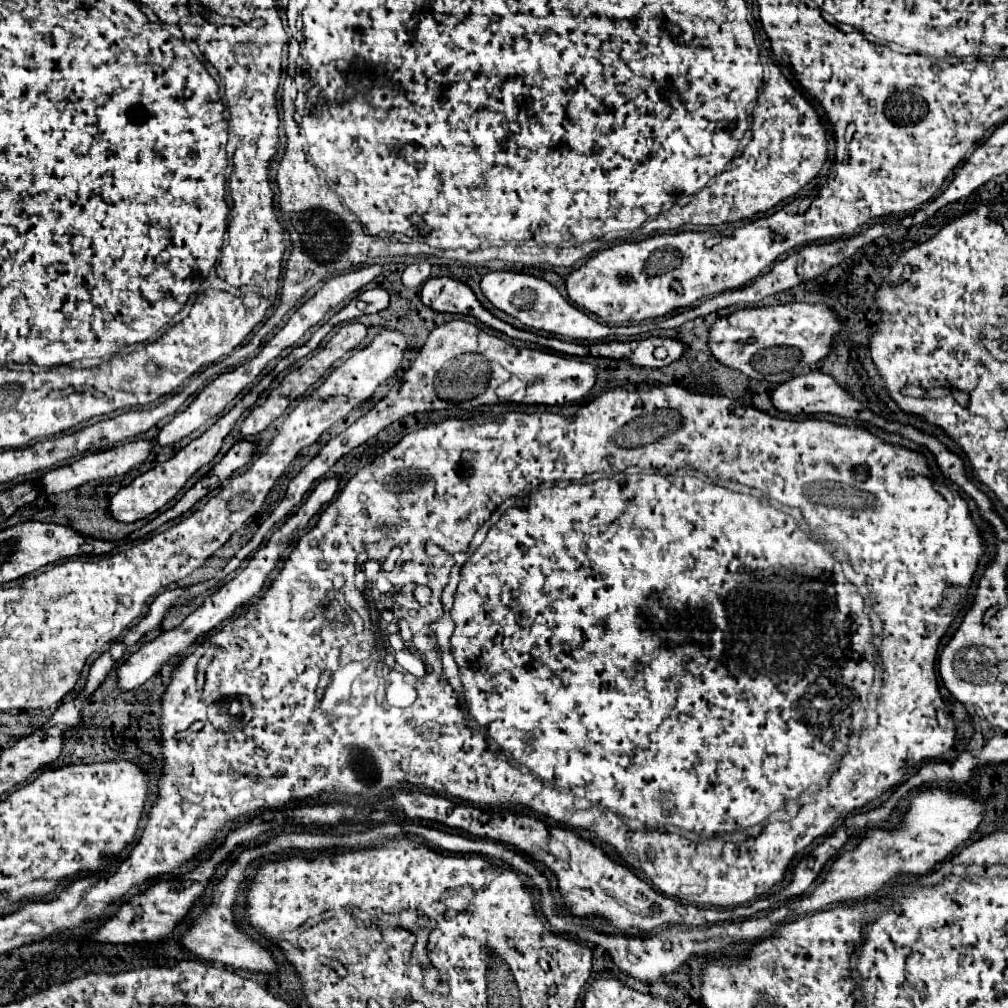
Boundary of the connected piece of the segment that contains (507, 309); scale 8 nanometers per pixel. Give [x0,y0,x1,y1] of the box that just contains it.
[481,271,633,341]

